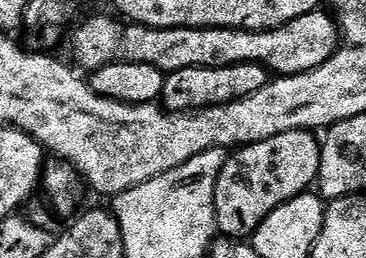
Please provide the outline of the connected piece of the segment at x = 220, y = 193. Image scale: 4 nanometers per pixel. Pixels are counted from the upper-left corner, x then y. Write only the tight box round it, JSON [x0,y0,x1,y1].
[214,130,321,241]

